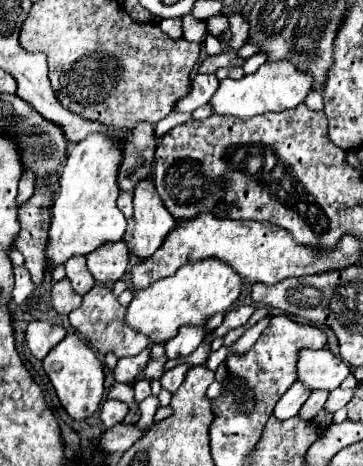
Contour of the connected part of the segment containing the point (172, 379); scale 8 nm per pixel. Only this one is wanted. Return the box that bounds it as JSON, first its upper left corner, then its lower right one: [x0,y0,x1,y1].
[161,362,191,392]

